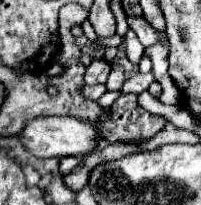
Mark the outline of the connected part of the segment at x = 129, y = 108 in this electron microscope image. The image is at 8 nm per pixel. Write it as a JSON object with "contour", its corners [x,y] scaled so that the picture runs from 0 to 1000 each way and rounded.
{"contour":[[[612,459],[602,478],[572,488],[552,527],[562,537],[542,546],[542,566],[502,576],[502,615],[473,605],[502,663],[552,702],[582,683],[642,693],[751,673],[831,605],[821,566],[751,556],[721,527],[701,527],[682,498],[682,459]]]}

